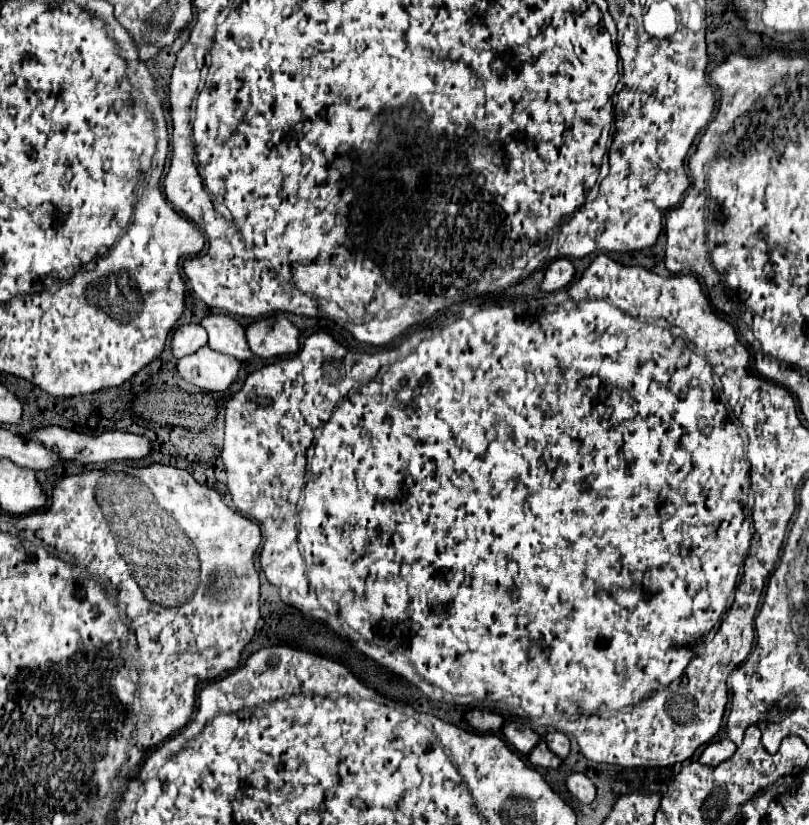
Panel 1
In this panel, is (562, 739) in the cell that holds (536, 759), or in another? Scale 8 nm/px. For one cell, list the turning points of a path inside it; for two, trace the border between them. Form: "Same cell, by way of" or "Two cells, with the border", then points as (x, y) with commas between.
Two cells, with the border (543, 738), (545, 739), (545, 744), (547, 744), (548, 749), (550, 749), (552, 753), (555, 753), (558, 757), (561, 757), (564, 760)

